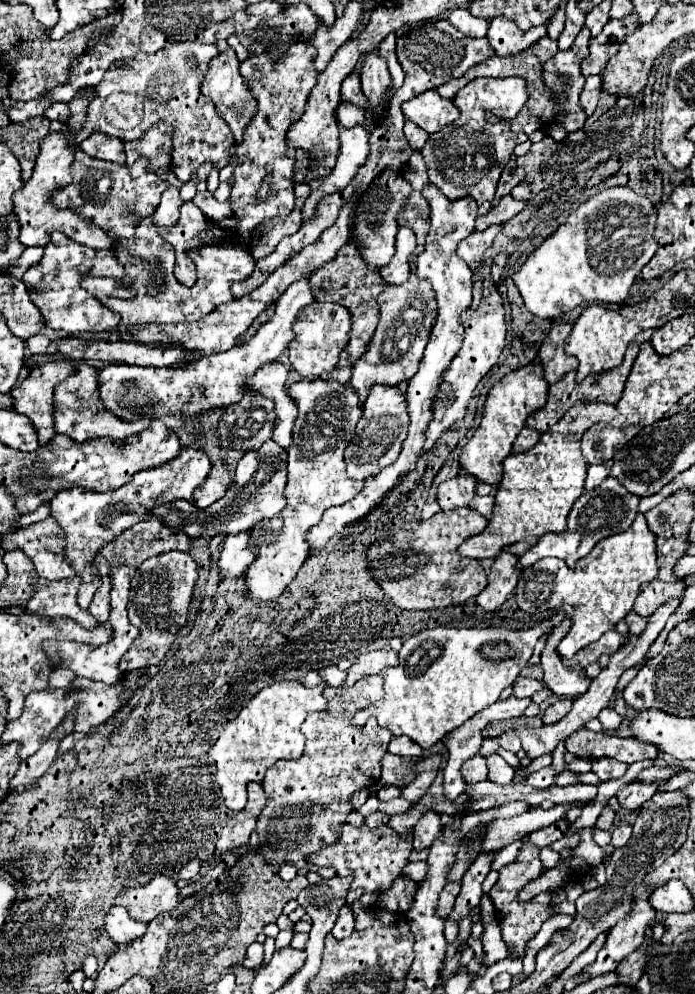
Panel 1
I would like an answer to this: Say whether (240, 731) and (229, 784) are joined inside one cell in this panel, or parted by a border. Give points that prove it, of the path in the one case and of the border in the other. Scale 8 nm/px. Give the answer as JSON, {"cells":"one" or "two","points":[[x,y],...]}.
{"cells":"one","points":[[230,772]]}

